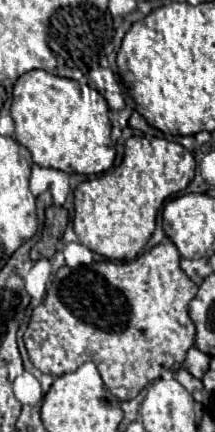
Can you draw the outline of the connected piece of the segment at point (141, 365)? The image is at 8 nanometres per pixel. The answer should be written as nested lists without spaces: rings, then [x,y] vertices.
[[[161,242],[157,246],[153,246],[151,250],[143,252],[141,256],[137,256],[135,260],[129,260],[129,262],[109,262],[109,260],[101,260],[101,262],[91,262],[89,266],[77,266],[77,268],[69,268],[69,266],[63,266],[55,272],[55,278],[47,290],[47,296],[45,296],[45,302],[41,302],[33,314],[31,314],[31,320],[29,320],[29,326],[25,330],[25,336],[23,336],[23,342],[25,342],[25,348],[29,352],[29,358],[33,362],[35,368],[39,368],[41,372],[45,374],[51,374],[51,376],[63,376],[67,372],[75,372],[83,362],[87,360],[93,360],[99,368],[99,374],[105,382],[105,386],[119,398],[119,400],[131,400],[135,398],[149,382],[157,380],[165,370],[173,368],[175,364],[181,364],[187,356],[187,350],[193,346],[193,340],[195,340],[195,324],[191,322],[189,318],[189,302],[193,300],[193,296],[197,294],[197,286],[189,280],[189,276],[185,272],[181,272],[179,268],[179,250],[175,248],[173,242]]]

